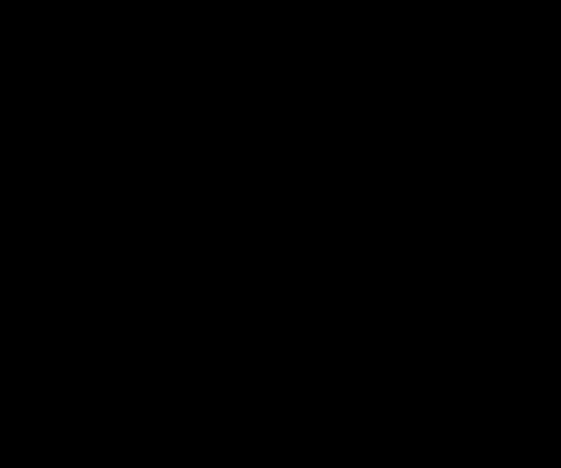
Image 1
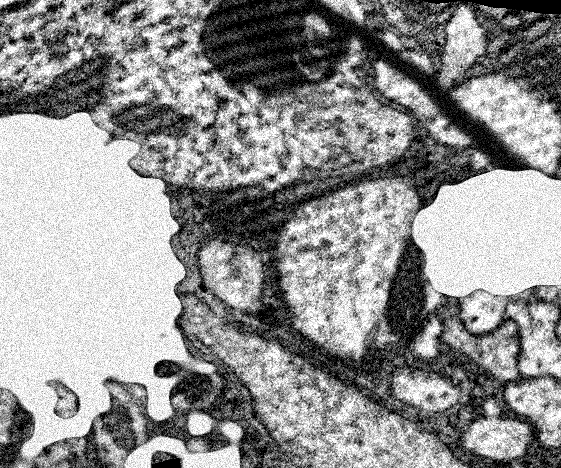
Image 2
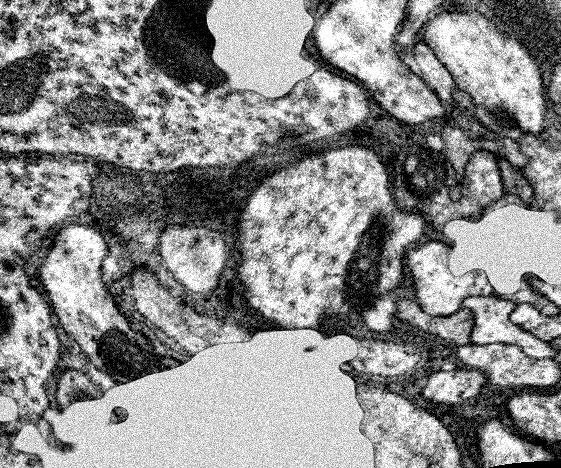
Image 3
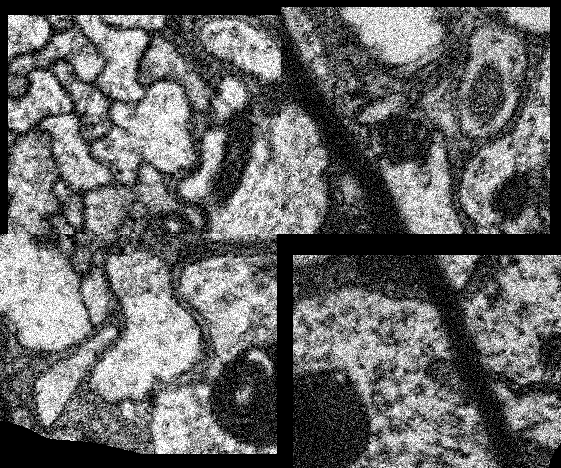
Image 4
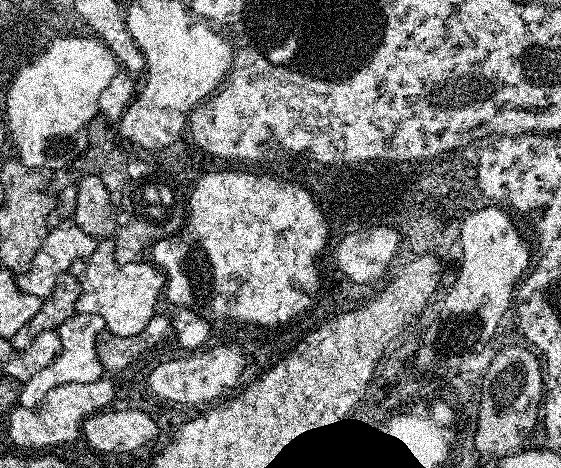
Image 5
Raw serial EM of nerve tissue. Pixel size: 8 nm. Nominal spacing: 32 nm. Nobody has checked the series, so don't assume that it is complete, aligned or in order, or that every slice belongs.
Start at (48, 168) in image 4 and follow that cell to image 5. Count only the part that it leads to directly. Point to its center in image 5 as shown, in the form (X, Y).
(20, 221)

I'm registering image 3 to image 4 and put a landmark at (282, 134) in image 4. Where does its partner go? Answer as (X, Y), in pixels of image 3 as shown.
(298, 289)

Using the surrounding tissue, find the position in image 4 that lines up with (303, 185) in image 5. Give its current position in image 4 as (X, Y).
(325, 265)

